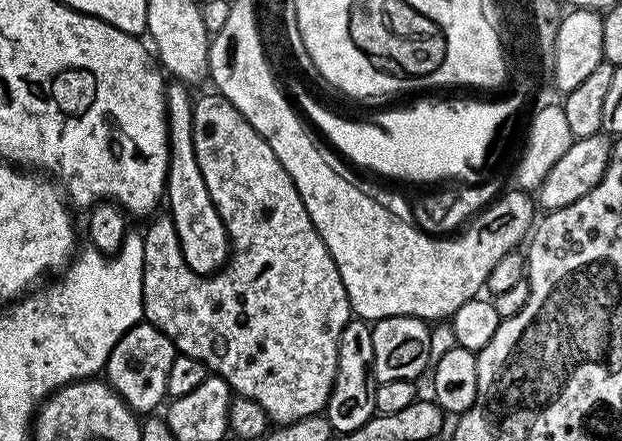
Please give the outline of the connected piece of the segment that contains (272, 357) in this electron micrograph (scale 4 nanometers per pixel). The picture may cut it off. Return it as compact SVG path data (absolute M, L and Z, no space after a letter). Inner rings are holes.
M211 91L205 97L197 96L193 104L193 145L197 155L198 167L201 168L202 178L206 181L206 188L210 193L214 207L221 216L222 223L228 233L228 244L230 256L222 269L209 276L196 274L186 265L179 249L178 235L175 234L174 223L168 215L156 215L147 222L148 229L144 234L144 274L142 275L142 299L144 300L143 320L147 324L158 327L174 343L177 353L190 355L190 359L198 359L207 367L209 374L222 378L232 389L233 394L246 399L254 399L264 408L269 422L276 425L289 425L298 419L315 417L323 414L328 407L330 391L334 387L336 368L338 367L338 339L342 339L342 331L353 320L352 304L346 295L346 287L342 287L342 275L338 275L338 267L326 247L322 243L322 235L314 227L310 215L306 211L306 203L298 195L290 175L286 175L286 167L270 151L270 143L254 131L252 124L230 103L226 98L220 96L219 92Z

